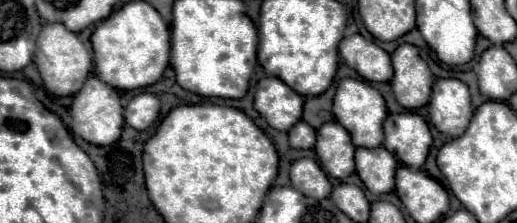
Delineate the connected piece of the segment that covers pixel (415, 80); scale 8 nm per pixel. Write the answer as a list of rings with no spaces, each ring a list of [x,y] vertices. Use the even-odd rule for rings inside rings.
[[[400,44],[392,54],[392,66],[394,78],[390,84],[396,100],[410,110],[424,106],[430,98],[434,76],[418,48],[412,44]]]

